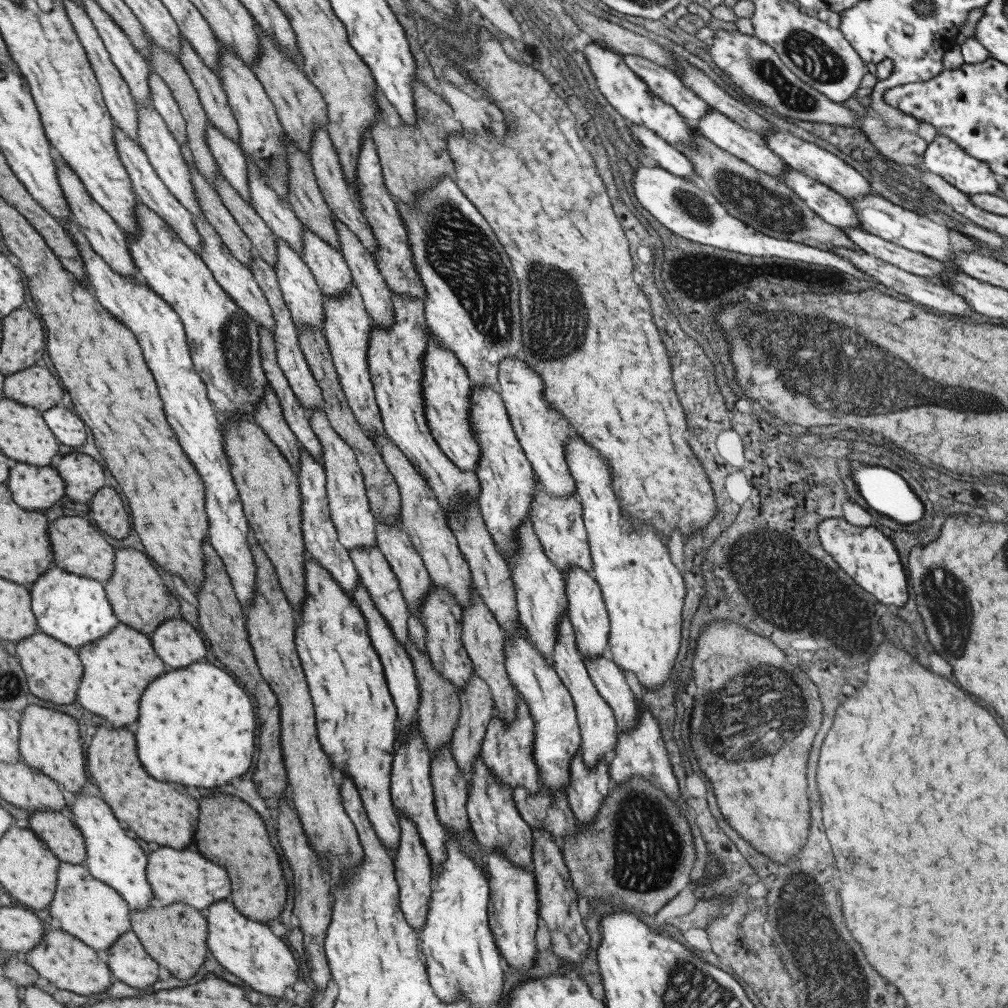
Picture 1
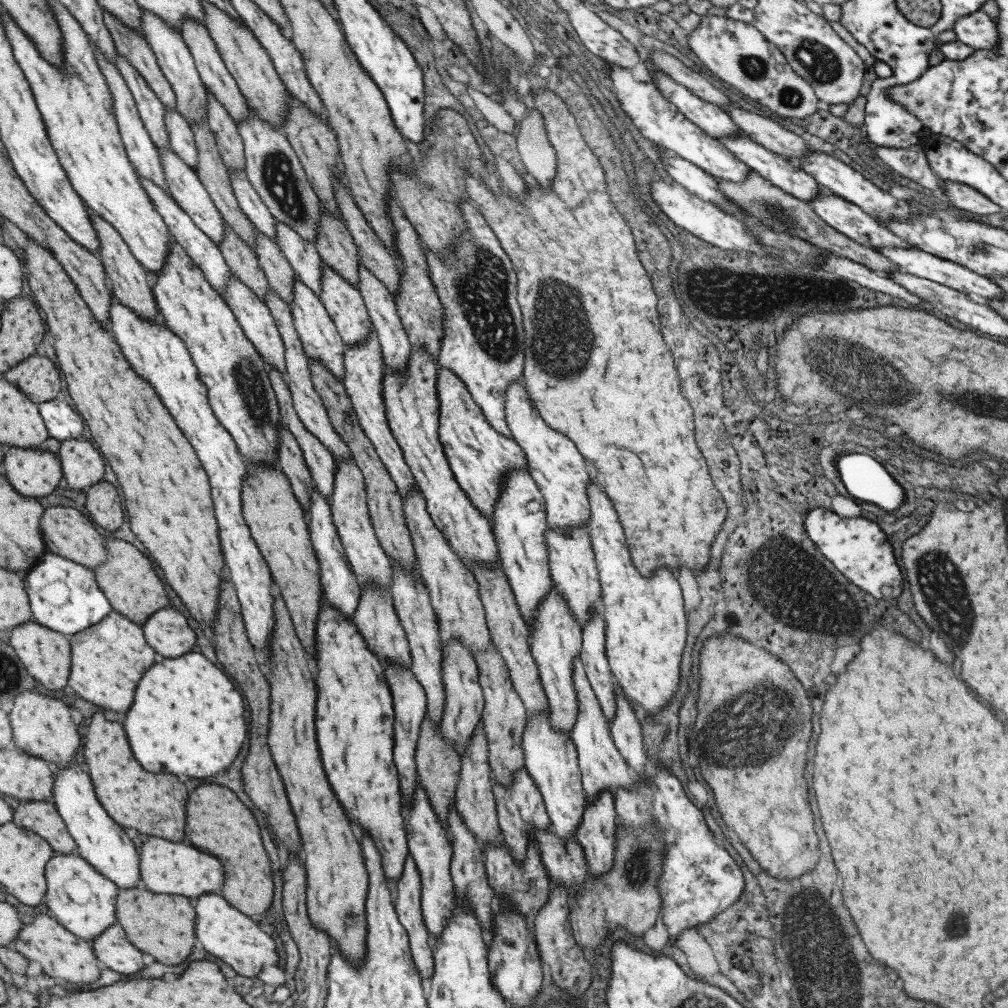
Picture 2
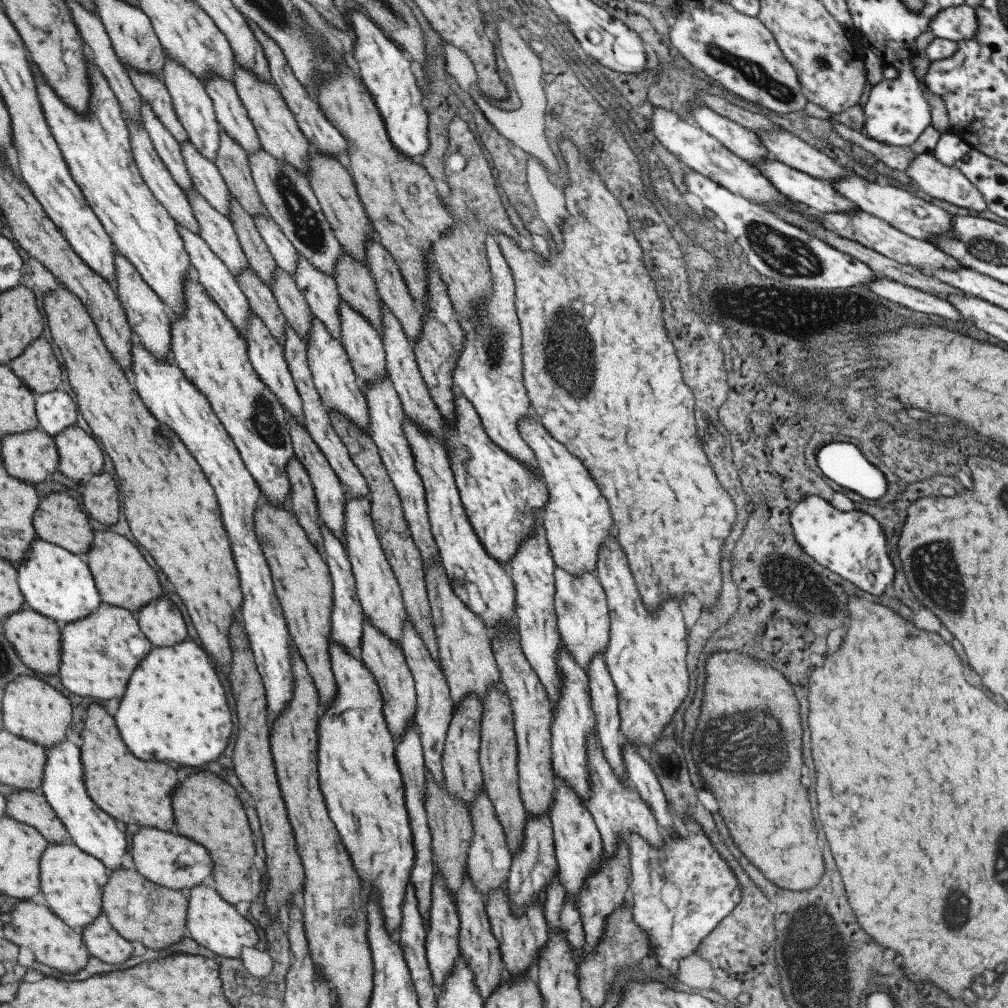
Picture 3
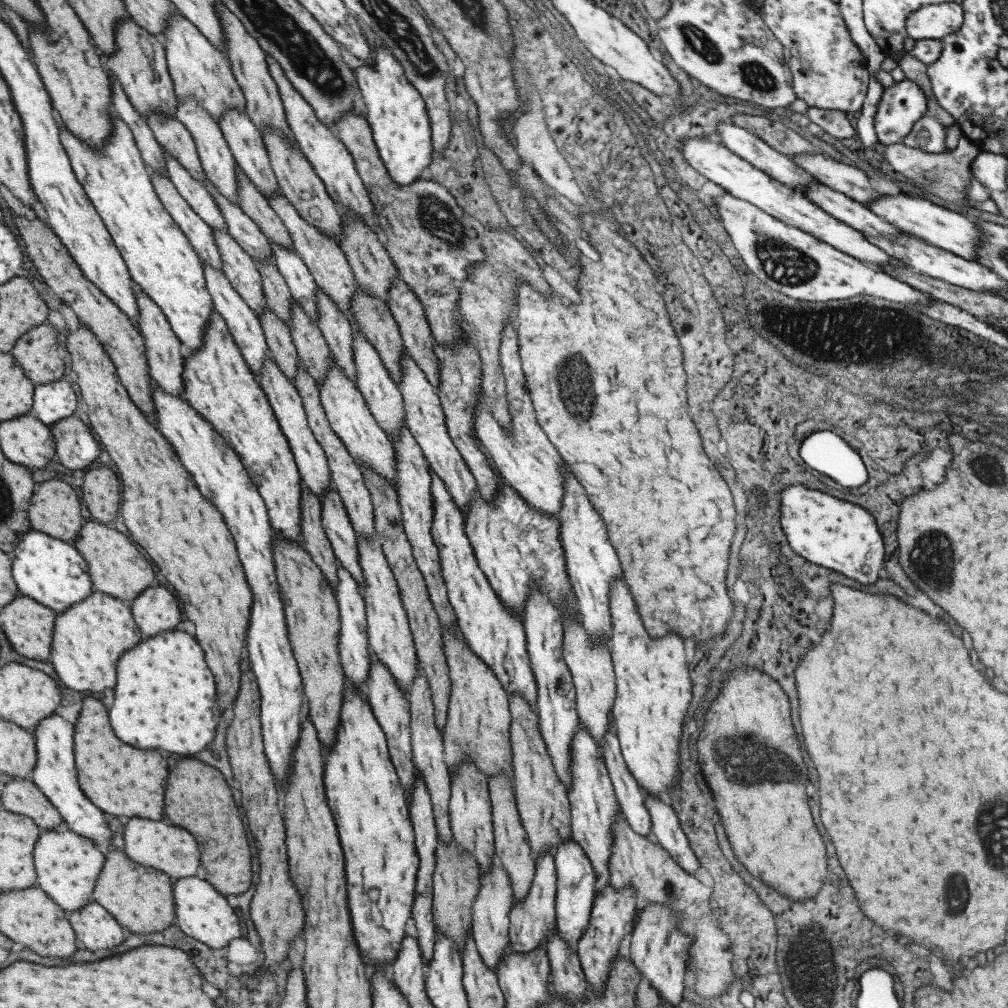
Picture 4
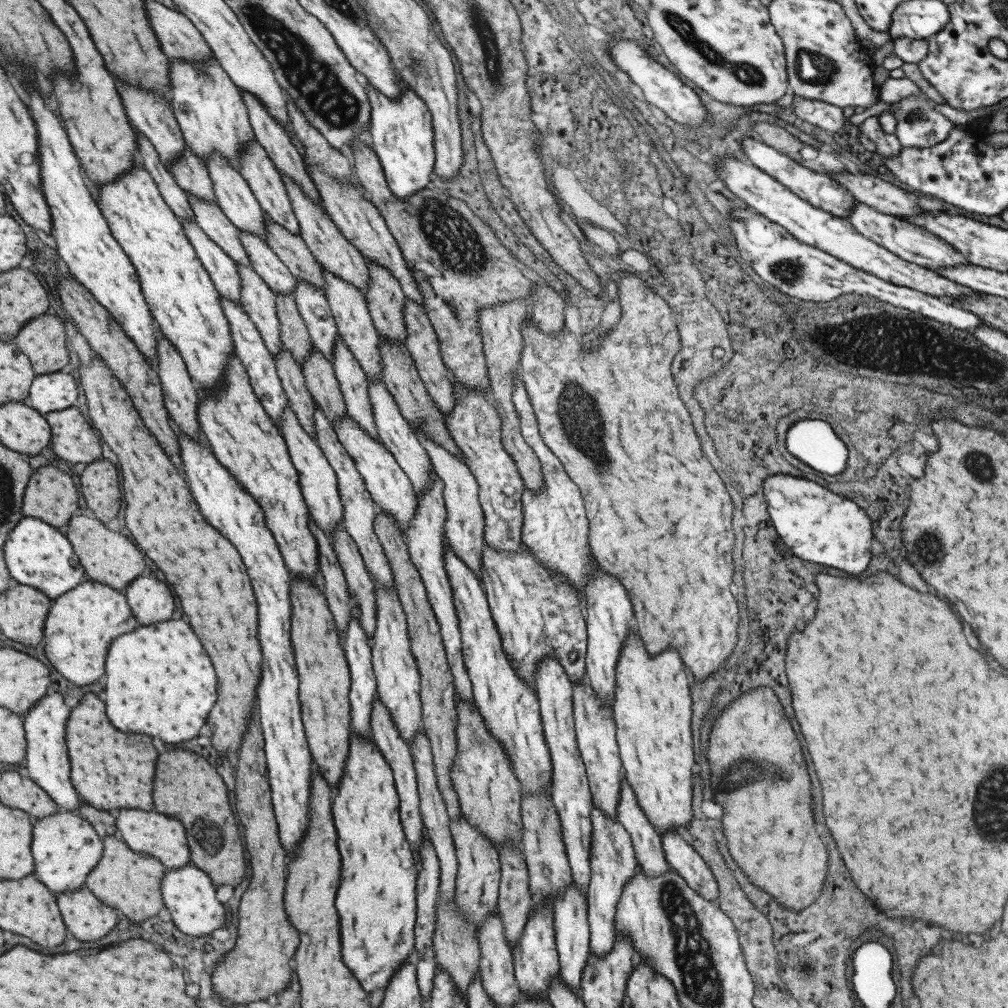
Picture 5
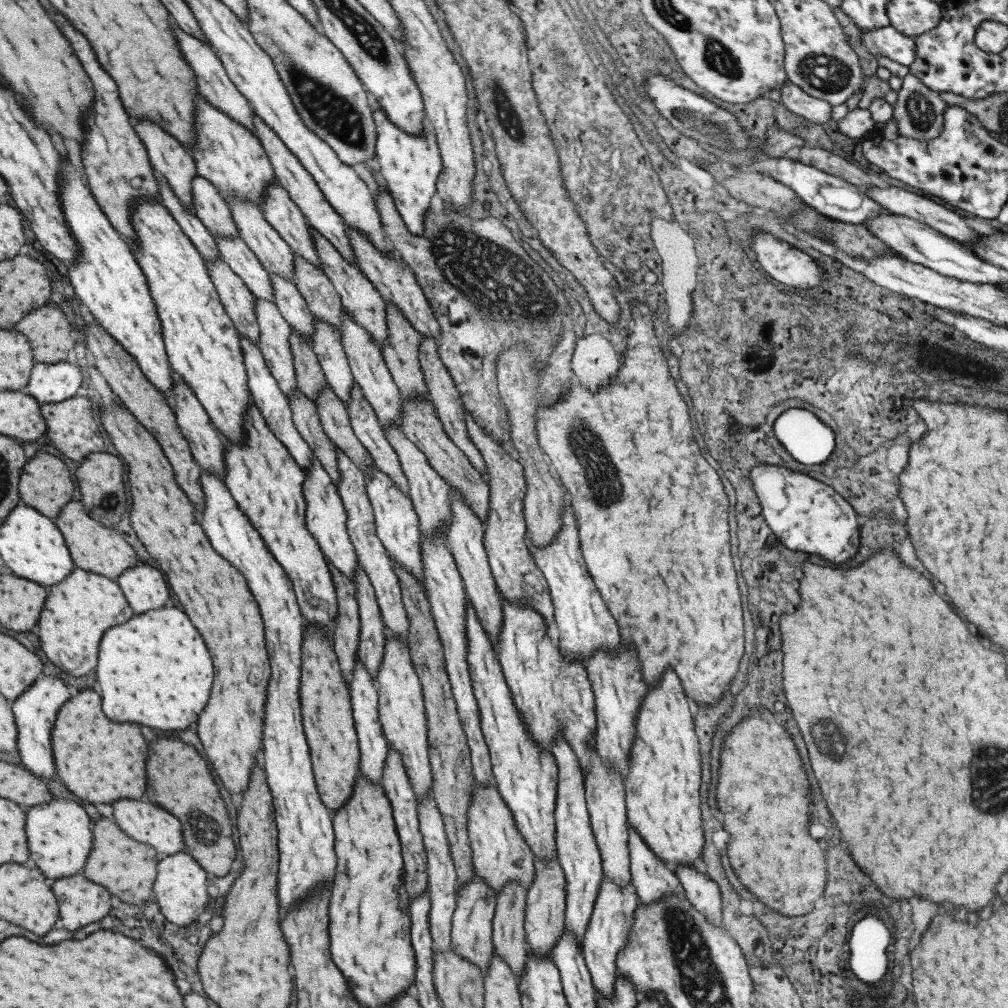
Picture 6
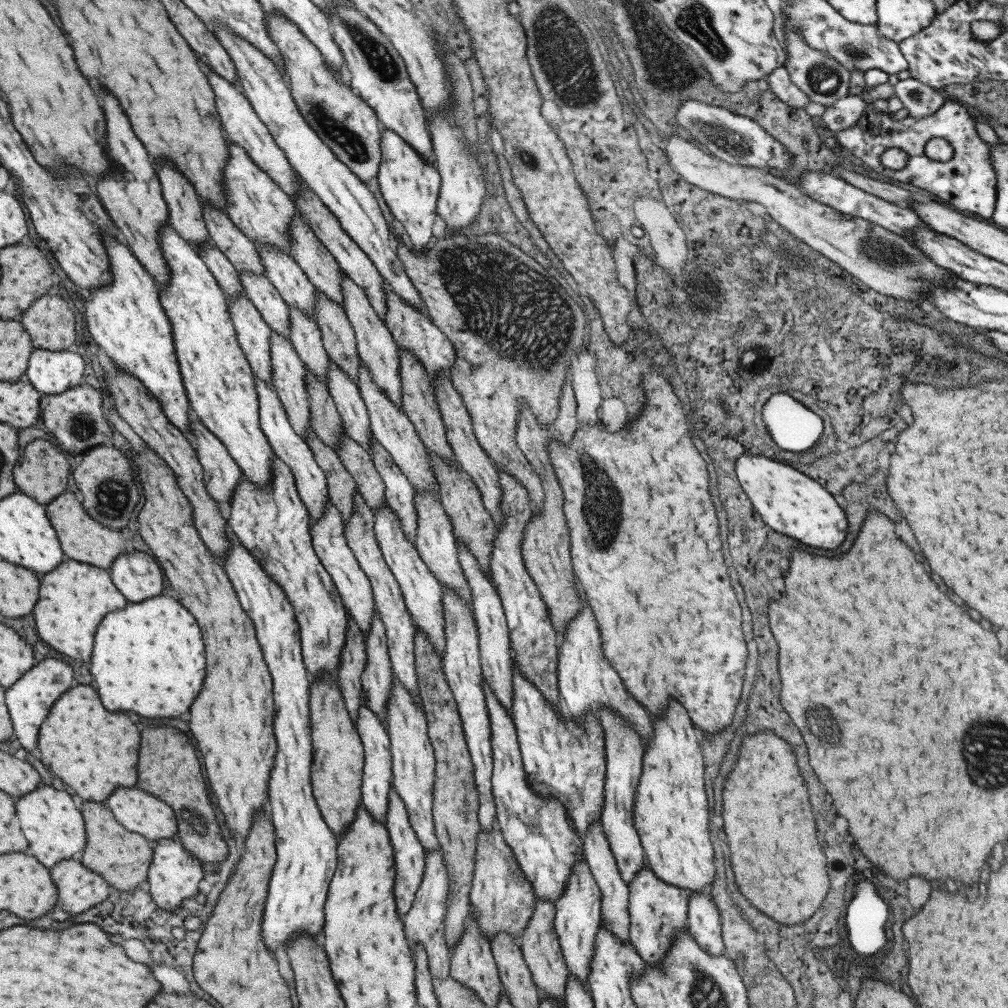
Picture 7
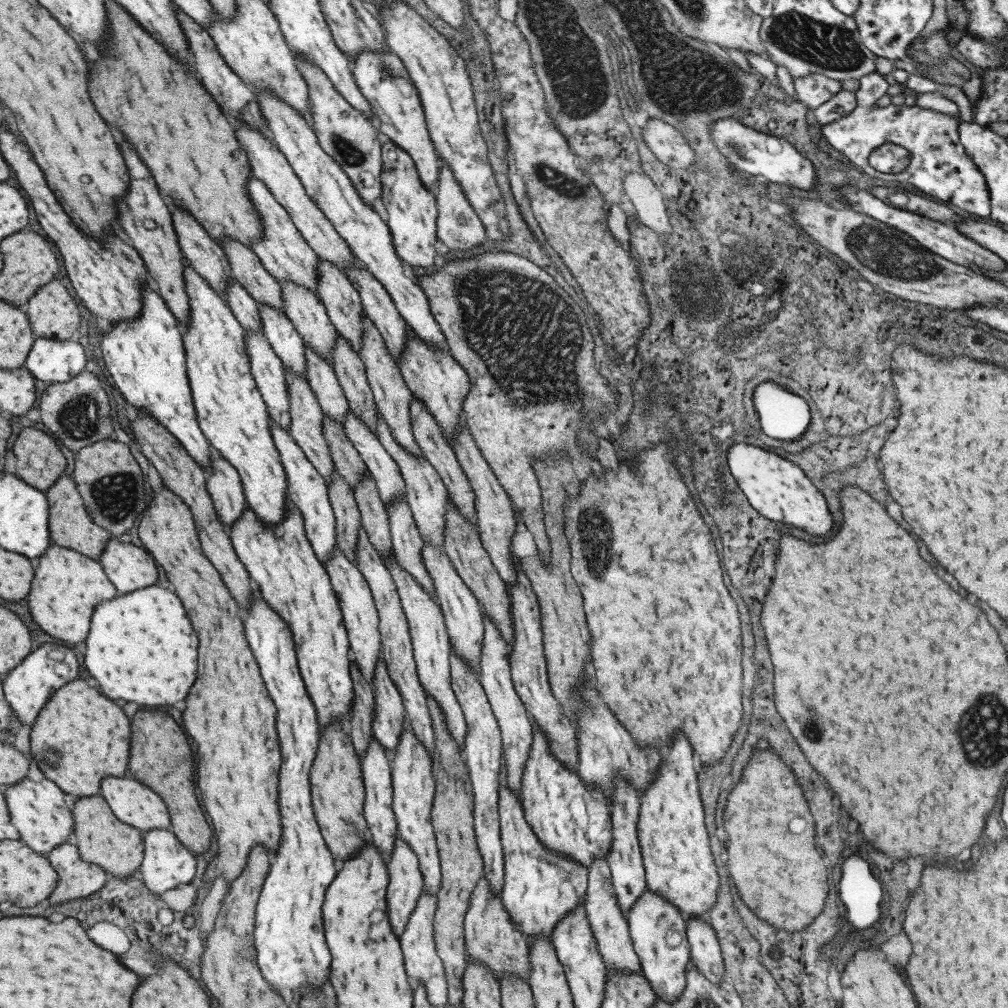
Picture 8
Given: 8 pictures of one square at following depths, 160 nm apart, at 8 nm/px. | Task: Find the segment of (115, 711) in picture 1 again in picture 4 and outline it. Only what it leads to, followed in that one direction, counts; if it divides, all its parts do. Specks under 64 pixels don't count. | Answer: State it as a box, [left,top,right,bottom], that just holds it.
[48,590,147,692]

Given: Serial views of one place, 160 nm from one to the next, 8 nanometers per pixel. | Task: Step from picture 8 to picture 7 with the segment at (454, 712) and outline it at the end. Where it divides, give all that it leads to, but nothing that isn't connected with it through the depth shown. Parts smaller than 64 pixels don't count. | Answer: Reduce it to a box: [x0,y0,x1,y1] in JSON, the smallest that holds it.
[372,503,445,660]

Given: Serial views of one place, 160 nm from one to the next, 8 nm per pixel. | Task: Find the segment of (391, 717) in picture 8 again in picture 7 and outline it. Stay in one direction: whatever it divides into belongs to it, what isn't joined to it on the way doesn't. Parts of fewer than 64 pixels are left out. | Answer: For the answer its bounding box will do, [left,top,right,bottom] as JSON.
[360,612,393,726]

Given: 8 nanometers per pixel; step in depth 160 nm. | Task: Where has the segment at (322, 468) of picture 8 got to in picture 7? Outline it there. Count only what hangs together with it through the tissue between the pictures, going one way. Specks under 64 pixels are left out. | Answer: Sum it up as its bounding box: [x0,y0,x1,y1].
[269,332,309,440]

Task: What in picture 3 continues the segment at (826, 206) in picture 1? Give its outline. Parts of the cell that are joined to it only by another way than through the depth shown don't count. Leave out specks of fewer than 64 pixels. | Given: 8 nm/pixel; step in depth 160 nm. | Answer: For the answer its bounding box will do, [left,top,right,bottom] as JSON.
[819,210,963,274]

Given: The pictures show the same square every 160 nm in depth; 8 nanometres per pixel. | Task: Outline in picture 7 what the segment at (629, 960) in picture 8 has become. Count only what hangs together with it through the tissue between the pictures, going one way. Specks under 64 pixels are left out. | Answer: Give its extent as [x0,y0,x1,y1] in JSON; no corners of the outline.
[581,818,628,943]

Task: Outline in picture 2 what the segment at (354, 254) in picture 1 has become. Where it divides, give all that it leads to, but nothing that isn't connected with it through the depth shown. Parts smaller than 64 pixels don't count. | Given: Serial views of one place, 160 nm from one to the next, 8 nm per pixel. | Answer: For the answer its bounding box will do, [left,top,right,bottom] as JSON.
[358,262,411,375]

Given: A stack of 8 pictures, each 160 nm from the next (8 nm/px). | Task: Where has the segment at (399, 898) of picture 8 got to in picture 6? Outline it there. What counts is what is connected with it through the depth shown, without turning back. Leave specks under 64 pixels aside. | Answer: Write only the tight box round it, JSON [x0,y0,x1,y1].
[380,746,427,900]

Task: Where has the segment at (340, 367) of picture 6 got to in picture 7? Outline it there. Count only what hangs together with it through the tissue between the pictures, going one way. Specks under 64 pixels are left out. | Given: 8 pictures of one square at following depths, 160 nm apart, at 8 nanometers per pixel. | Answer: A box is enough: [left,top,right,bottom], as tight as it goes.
[326,360,371,454]

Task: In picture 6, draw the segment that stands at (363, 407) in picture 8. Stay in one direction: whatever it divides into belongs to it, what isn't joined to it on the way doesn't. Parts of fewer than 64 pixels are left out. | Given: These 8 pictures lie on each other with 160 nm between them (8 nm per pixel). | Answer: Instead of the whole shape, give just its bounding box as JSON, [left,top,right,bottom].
[292,251,342,334]

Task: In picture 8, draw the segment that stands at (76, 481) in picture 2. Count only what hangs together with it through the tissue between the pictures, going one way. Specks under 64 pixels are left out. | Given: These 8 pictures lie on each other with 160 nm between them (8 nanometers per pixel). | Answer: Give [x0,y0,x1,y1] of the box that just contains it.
[39,371,113,452]

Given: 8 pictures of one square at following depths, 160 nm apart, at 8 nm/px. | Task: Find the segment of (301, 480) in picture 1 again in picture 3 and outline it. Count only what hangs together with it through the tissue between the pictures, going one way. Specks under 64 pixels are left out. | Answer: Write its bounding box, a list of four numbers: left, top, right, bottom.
[319,524,364,657]

